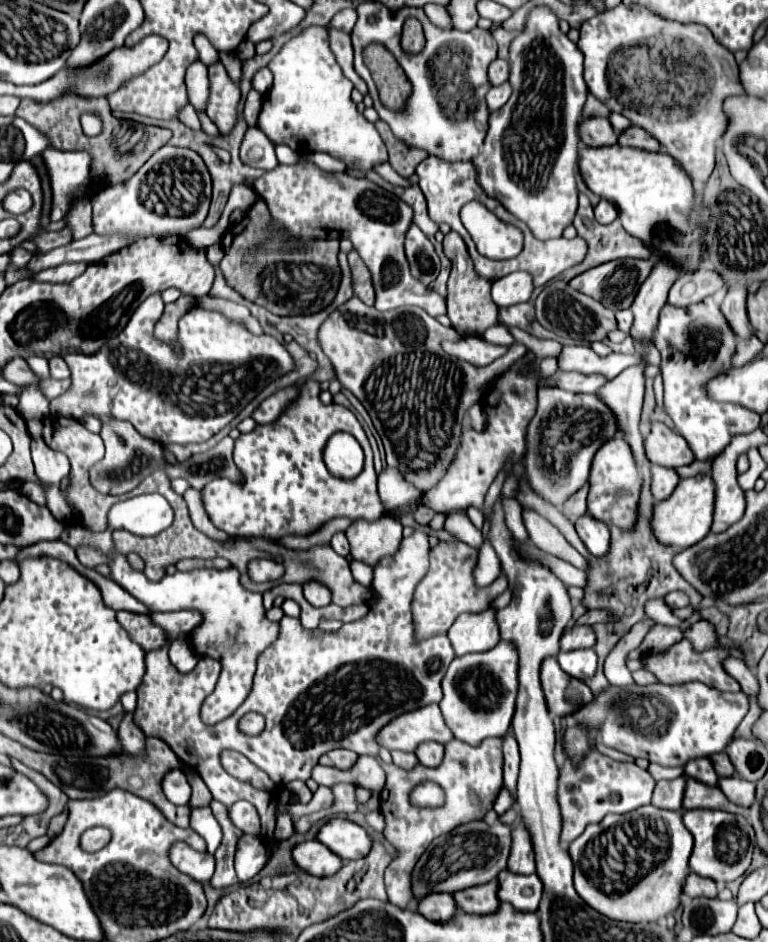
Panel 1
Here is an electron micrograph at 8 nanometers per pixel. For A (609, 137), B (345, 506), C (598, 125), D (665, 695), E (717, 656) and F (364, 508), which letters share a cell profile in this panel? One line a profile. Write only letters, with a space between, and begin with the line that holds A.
A C
B F
D
E

